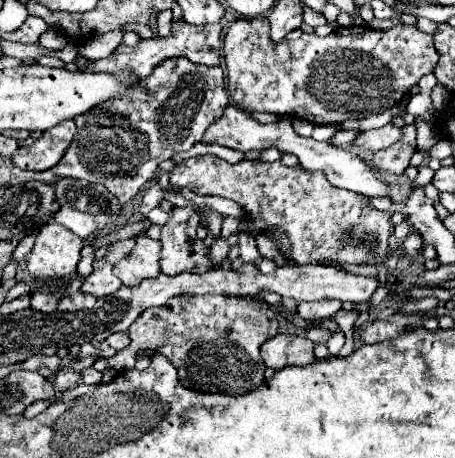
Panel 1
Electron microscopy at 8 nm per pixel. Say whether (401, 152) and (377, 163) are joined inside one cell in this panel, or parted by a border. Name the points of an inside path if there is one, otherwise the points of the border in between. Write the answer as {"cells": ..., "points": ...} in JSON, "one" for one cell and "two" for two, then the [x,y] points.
{"cells":"one","points":[[401,163]]}

